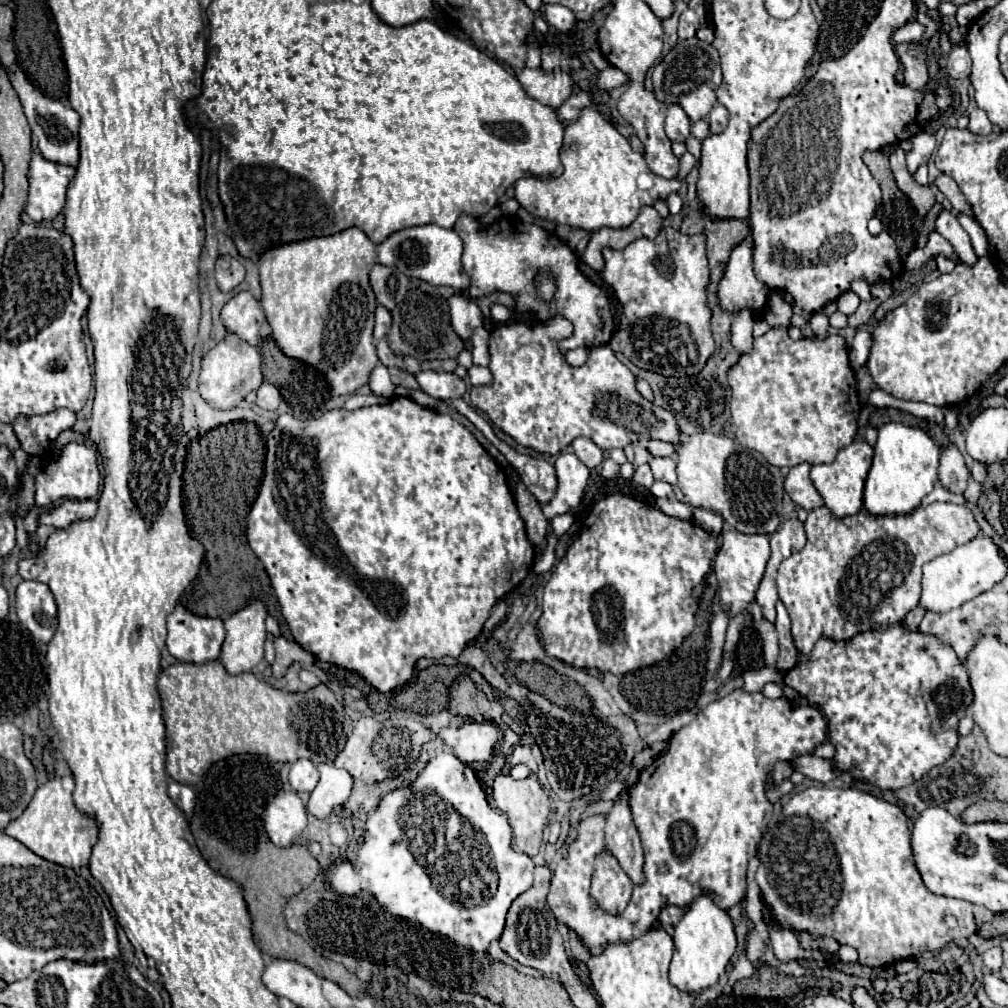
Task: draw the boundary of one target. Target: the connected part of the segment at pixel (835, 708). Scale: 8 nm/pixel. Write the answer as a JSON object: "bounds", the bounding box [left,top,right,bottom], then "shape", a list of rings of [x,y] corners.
{"bounds":[784,622,974,790],"shape":[[[894,622],[890,624],[886,630],[866,630],[860,634],[854,634],[854,638],[850,640],[830,640],[830,638],[820,638],[814,646],[814,650],[810,652],[808,658],[802,658],[796,662],[796,666],[792,670],[788,670],[784,674],[784,684],[790,686],[792,690],[796,690],[802,698],[808,700],[808,704],[816,706],[822,716],[828,722],[828,736],[830,742],[836,748],[836,754],[832,758],[832,766],[840,772],[848,772],[854,780],[860,782],[868,782],[880,790],[900,790],[906,788],[914,782],[918,782],[918,778],[922,778],[930,768],[940,766],[942,762],[946,762],[946,758],[950,758],[950,754],[954,754],[956,746],[958,746],[958,722],[966,716],[970,702],[974,700],[974,694],[970,690],[970,674],[966,670],[966,662],[958,658],[958,654],[954,654],[952,646],[946,646],[946,642],[942,642],[940,638],[934,638],[934,634],[922,634],[918,628],[910,630],[904,622]]]}

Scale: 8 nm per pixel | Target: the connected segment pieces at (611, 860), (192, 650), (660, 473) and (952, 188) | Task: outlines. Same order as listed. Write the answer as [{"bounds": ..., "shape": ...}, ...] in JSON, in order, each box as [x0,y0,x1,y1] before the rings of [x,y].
[{"bounds":[590,850,634,914],"shape":[[[604,850],[594,860],[594,874],[590,882],[590,898],[608,914],[620,914],[628,906],[634,884],[620,868],[610,850]]]},{"bounds":[166,599,224,664],"shape":[[[182,599],[174,608],[174,612],[168,616],[168,638],[166,638],[168,652],[182,662],[194,662],[194,664],[202,664],[206,660],[218,660],[222,652],[222,642],[224,642],[222,620],[220,618],[200,618],[200,616],[188,614],[182,604],[184,600]]]},{"bounds":[650,458,676,484],"shape":[[[652,458],[650,468],[654,472],[654,480],[676,484],[676,462],[674,462],[674,458]]]},{"bounds":[934,174,960,194],"shape":[[[940,174],[940,176],[934,180],[934,184],[936,184],[944,194],[950,194],[950,192],[958,192],[958,194],[960,194],[956,182],[954,182],[950,176],[946,176],[946,174]]]}]

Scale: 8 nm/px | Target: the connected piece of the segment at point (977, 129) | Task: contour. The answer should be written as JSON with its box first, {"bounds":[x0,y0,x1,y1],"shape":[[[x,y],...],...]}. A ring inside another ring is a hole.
{"bounds":[968,110,992,136],"shape":[[[974,110],[970,112],[970,124],[968,124],[968,130],[974,132],[974,134],[980,134],[980,136],[986,136],[992,132],[992,122],[988,120],[986,112],[984,110]]]}

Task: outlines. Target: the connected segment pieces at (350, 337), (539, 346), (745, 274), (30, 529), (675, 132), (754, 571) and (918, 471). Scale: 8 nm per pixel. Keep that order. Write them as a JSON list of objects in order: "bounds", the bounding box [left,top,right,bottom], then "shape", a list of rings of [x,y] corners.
[{"bounds":[258,228,378,396],"shape":[[[346,228],[334,236],[326,236],[326,238],[304,238],[302,242],[286,242],[282,246],[274,246],[270,250],[264,250],[258,258],[258,268],[260,268],[260,284],[262,284],[262,306],[264,306],[264,312],[266,312],[266,318],[268,318],[268,324],[272,328],[272,336],[274,340],[278,342],[278,346],[282,348],[282,352],[286,356],[292,356],[292,358],[298,358],[298,360],[304,360],[308,364],[312,364],[316,370],[324,372],[326,380],[330,382],[332,386],[332,392],[334,394],[340,394],[340,396],[348,396],[348,394],[354,394],[360,386],[368,384],[370,380],[370,374],[372,370],[378,366],[378,356],[376,356],[376,342],[372,338],[372,328],[374,328],[374,310],[376,310],[376,298],[374,298],[374,292],[368,284],[368,272],[372,270],[376,262],[376,246],[368,240],[368,236],[360,230],[360,228]]]},{"bounds":[470,314,678,454],"shape":[[[552,314],[546,322],[538,324],[526,324],[526,322],[514,322],[498,326],[490,334],[488,350],[490,350],[490,372],[492,372],[492,384],[476,386],[470,390],[472,404],[484,410],[494,426],[510,434],[518,444],[530,446],[542,454],[558,454],[564,446],[572,444],[574,438],[592,438],[594,444],[598,444],[602,450],[610,448],[624,448],[626,444],[634,444],[638,440],[666,440],[672,444],[678,444],[678,426],[674,420],[674,414],[654,406],[642,394],[636,390],[636,378],[634,374],[614,356],[608,344],[596,346],[590,350],[590,356],[584,366],[570,366],[564,358],[564,354],[558,352],[558,342],[564,338],[570,338],[574,332],[572,324],[560,316]]]},{"bounds":[718,242,770,316],"shape":[[[742,242],[732,250],[726,272],[718,286],[720,306],[730,312],[750,308],[756,316],[760,316],[764,312],[768,296],[770,288],[758,282],[752,272],[752,248],[748,242]]]},{"bounds":[24,508,40,534],"shape":[[[30,508],[30,512],[26,514],[26,518],[24,518],[24,528],[26,528],[26,532],[28,534],[34,534],[36,530],[38,530],[38,526],[40,526],[40,522],[38,522],[38,518],[40,518],[40,508]]]},{"bounds":[666,104,690,142],"shape":[[[670,104],[666,108],[666,136],[670,140],[684,142],[690,134],[690,118],[678,104]]]},{"bounds":[714,530,770,616],"shape":[[[724,530],[722,532],[722,544],[720,544],[718,556],[714,560],[714,574],[720,584],[722,606],[730,610],[730,616],[746,612],[748,604],[754,600],[754,594],[756,594],[758,584],[762,580],[768,558],[770,558],[770,546],[768,546],[766,534],[748,536],[738,530]]]},{"bounds":[864,422,938,516],"shape":[[[888,422],[878,428],[874,460],[864,488],[864,508],[874,516],[910,514],[920,500],[932,492],[938,478],[938,458],[938,444],[922,428],[902,422]]]}]

